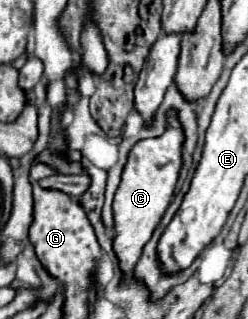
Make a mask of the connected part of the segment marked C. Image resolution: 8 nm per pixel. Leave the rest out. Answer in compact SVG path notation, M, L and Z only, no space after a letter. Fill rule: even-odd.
M171 109L171 111L167 111L167 125L165 125L163 135L137 141L129 153L129 161L123 169L121 185L119 185L119 189L115 193L115 201L113 201L115 229L117 229L113 249L119 257L119 265L125 273L129 273L135 267L135 263L139 261L143 245L151 239L153 229L159 225L163 213L167 211L167 205L173 199L179 171L183 165L183 157L181 157L183 141L185 141L185 135L183 135L183 127L179 123L179 115L175 109Z

